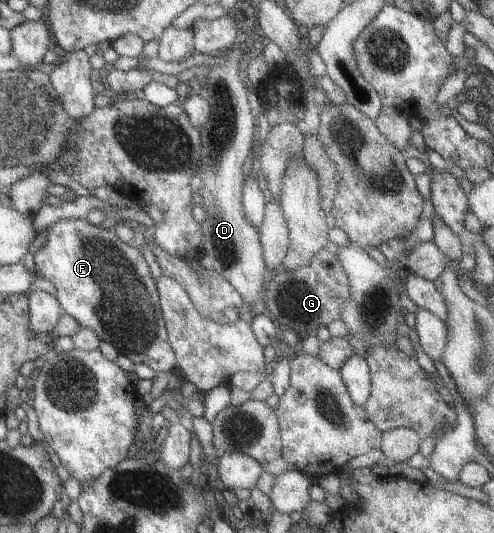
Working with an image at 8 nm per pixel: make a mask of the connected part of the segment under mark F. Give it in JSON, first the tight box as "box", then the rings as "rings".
{"box":[32,218,175,373],"rings":[[[85,218],[57,220],[44,227],[45,241],[32,253],[34,269],[37,275],[44,277],[53,285],[53,296],[59,301],[62,313],[73,317],[82,329],[93,331],[99,341],[111,343],[119,355],[125,355],[134,363],[145,363],[154,373],[173,370],[175,357],[169,343],[160,312],[155,281],[141,252],[127,242],[120,241],[113,228],[91,225]]]}

